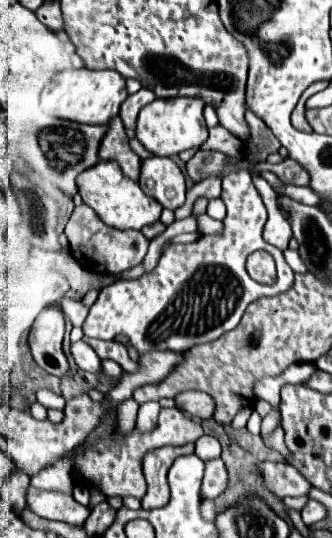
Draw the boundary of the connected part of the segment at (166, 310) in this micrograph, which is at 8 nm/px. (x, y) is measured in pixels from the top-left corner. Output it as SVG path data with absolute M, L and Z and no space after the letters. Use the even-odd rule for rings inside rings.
M238 169L224 175L220 199L226 205L222 233L202 235L186 245L170 243L150 273L144 273L136 281L120 279L104 287L82 325L86 337L110 341L122 333L130 337L138 353L154 349L186 351L194 345L216 341L232 331L252 301L286 293L292 287L294 271L284 261L282 251L262 239L268 213L250 173ZM258 249L268 251L276 261L278 279L274 285L260 285L246 273L246 257Z

